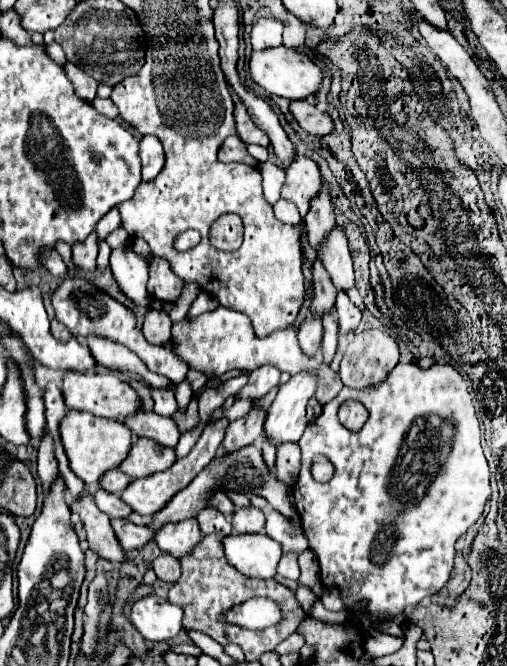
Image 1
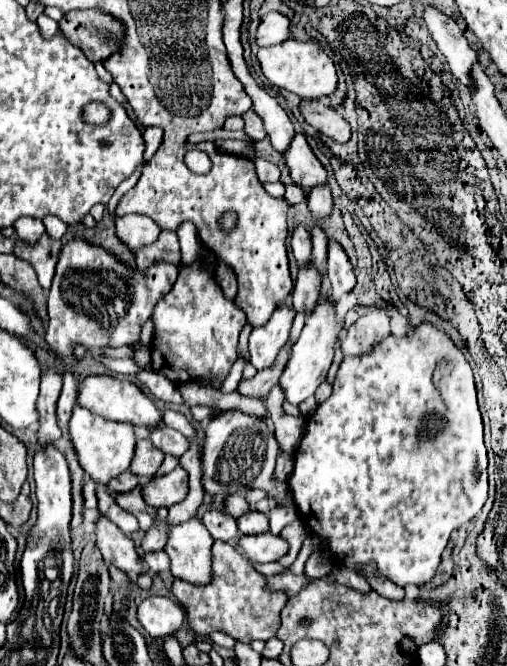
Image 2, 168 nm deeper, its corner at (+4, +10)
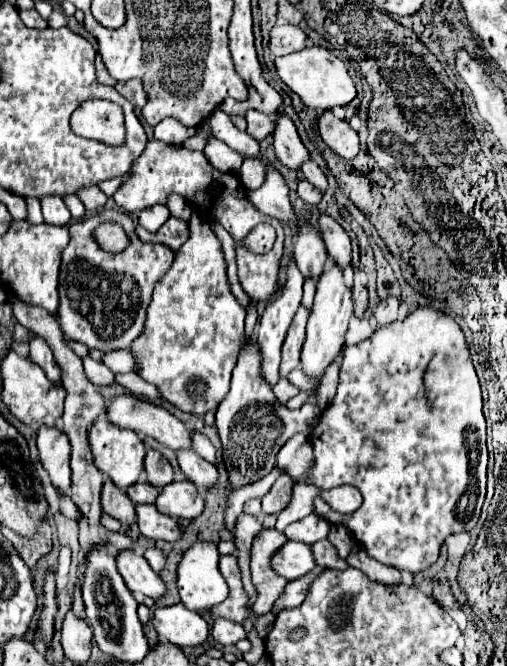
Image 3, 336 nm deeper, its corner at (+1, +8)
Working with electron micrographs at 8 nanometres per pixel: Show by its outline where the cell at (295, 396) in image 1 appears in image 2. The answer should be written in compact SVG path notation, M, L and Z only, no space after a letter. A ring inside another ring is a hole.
M329 292L321 294L317 306L313 308L313 312L305 320L305 326L301 330L299 340L293 344L291 360L289 360L285 372L283 372L281 380L279 380L279 384L285 390L285 400L289 400L291 404L297 406L305 398L315 394L317 386L325 380L325 376L329 372L329 366L333 362L333 350L335 350L335 342L339 340L339 330L341 328L343 328L343 324L335 314L335 304L333 304Z

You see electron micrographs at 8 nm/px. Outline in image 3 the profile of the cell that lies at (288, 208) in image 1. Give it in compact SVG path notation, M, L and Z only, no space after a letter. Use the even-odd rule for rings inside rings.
M302 180L302 182L298 184L298 196L300 196L304 202L312 204L312 206L316 206L316 204L322 200L322 194L320 194L310 182L306 182L306 180Z

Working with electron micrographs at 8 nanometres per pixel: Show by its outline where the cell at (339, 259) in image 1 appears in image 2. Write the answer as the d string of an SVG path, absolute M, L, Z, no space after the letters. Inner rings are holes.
M327 184L313 186L313 188L309 190L307 204L309 204L309 210L313 212L315 220L321 220L321 218L329 216L329 214L331 214L331 208L333 208L333 200L331 200L329 186L327 186Z

